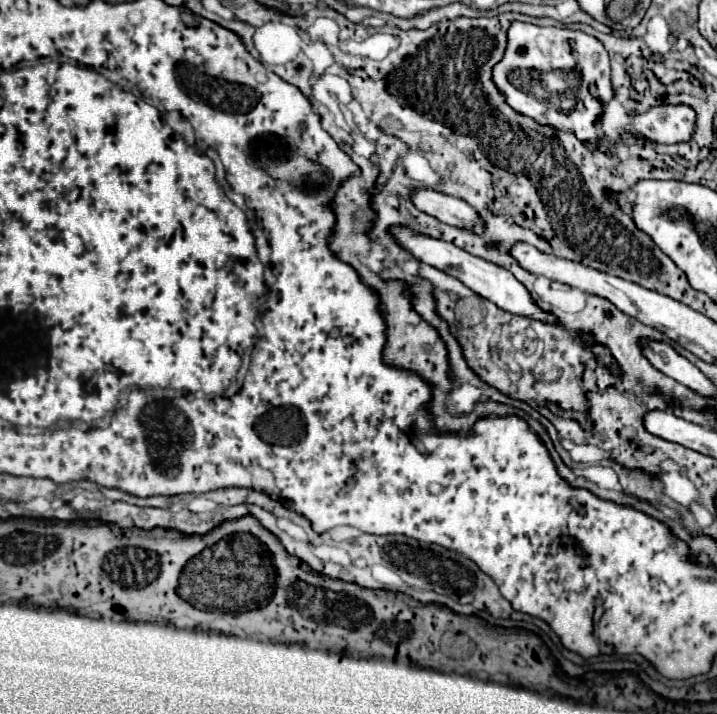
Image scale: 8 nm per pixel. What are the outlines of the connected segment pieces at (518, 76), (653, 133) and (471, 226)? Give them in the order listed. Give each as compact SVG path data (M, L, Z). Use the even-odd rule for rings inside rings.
M512 23L508 29L508 47L502 61L494 67L494 83L504 93L508 105L518 113L530 115L542 125L552 125L564 131L574 131L582 141L598 141L606 151L602 133L596 127L602 107L612 99L610 85L610 61L604 45L584 31L564 27L538 27L532 23ZM554 69L570 69L578 73L578 89L572 99L572 107L552 107L552 97L542 83L542 75Z
M660 105L632 117L624 131L640 133L656 143L688 141L694 133L696 113L688 105Z
M416 189L412 203L420 211L452 227L466 229L466 231L478 231L478 233L482 233L484 229L484 221L480 221L480 217L476 217L476 211L462 199L456 199L456 197L450 197L450 195L432 191L432 189Z

